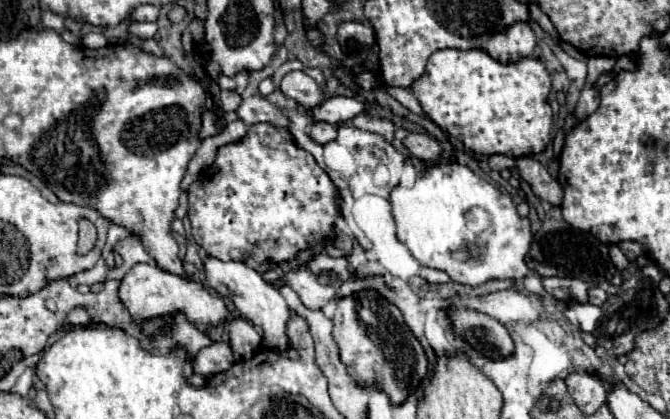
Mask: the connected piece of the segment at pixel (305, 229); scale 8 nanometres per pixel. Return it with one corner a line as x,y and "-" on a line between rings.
255,123
249,127
247,135
235,143
227,143
223,147
217,149
217,155
215,155
215,161
213,165
197,179
189,185
189,221
191,221
191,233
193,233
193,239
211,255
211,257
217,257
221,261
241,261
241,263
247,263
251,269
259,271
259,273
265,273
285,261
291,261
295,259
301,251
305,249
315,249
317,243
325,243
325,241
333,241
335,239
335,221
341,217
341,211
339,211
339,191
337,187
333,185
333,181
329,179
329,175
317,165
317,161
313,159
311,153
307,153
305,149
297,147
293,143
293,139
283,131
283,129
277,129
269,123

